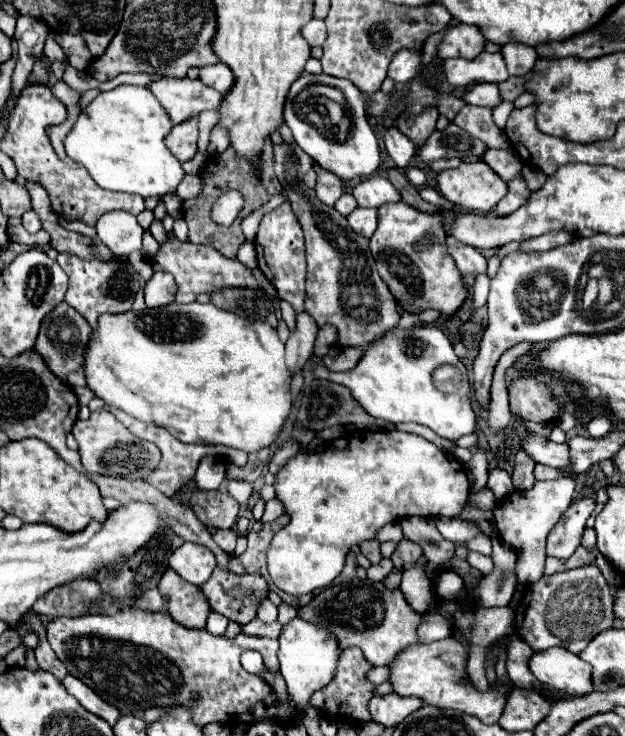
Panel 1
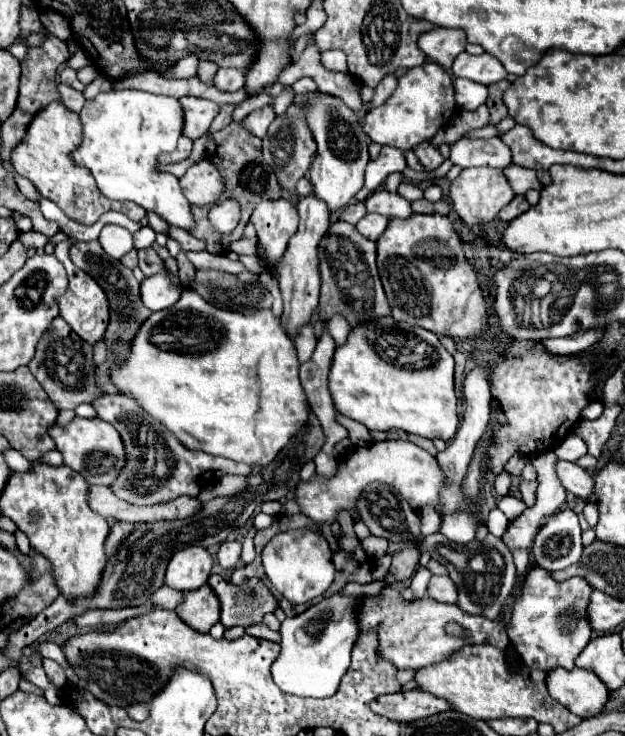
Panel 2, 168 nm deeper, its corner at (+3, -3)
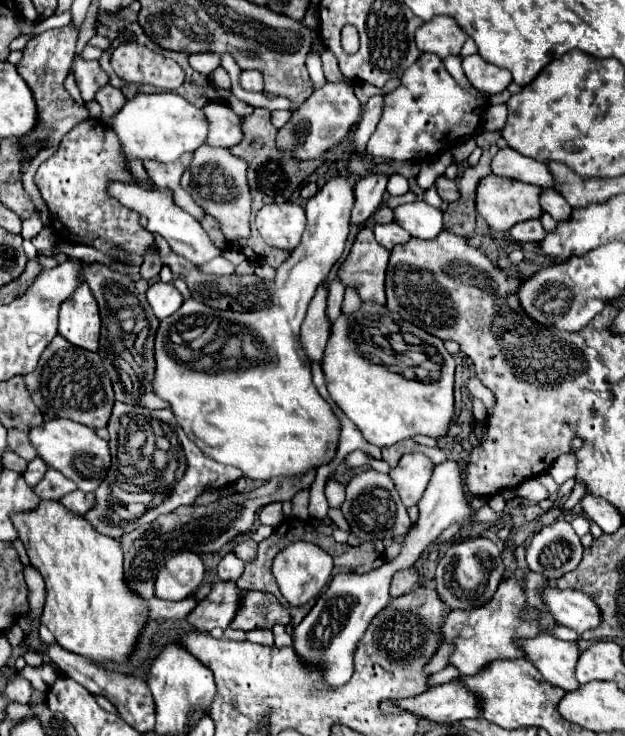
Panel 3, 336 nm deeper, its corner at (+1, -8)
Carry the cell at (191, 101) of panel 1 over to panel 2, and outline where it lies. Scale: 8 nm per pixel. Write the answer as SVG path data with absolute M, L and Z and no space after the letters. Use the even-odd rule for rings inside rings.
M189 95L179 99L179 103L183 107L183 117L185 117L183 135L187 135L189 139L197 139L197 137L205 135L211 121L219 113L219 105L215 101L189 97Z

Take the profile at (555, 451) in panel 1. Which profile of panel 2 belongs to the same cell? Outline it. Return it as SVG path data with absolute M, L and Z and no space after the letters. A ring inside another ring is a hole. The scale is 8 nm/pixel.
M557 459L555 461L555 473L557 473L559 481L563 483L563 487L567 491L571 491L573 495L587 499L591 503L597 501L597 495L595 495L595 489L593 489L593 477L591 477L589 471L585 471L577 463Z

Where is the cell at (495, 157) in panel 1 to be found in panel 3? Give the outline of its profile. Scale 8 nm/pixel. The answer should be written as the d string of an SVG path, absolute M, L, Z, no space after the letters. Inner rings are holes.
M541 188L541 206L545 208L547 214L551 214L557 222L567 220L571 214L571 206L565 202L565 198L557 192L551 192L547 188Z

